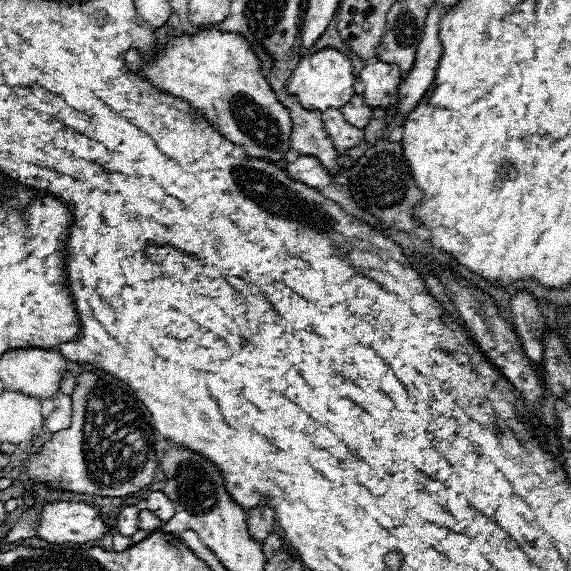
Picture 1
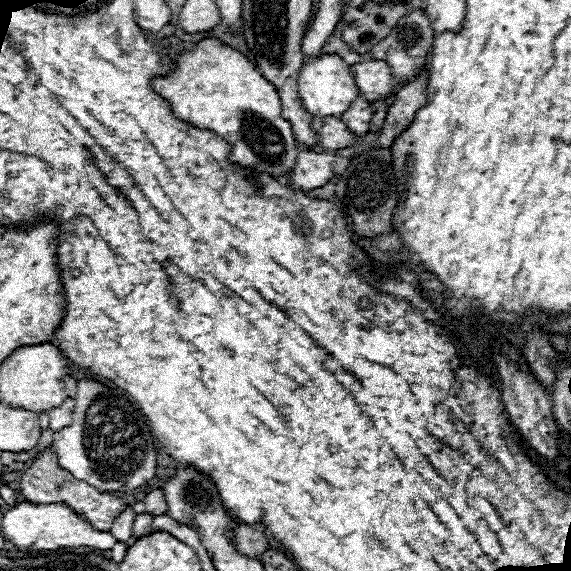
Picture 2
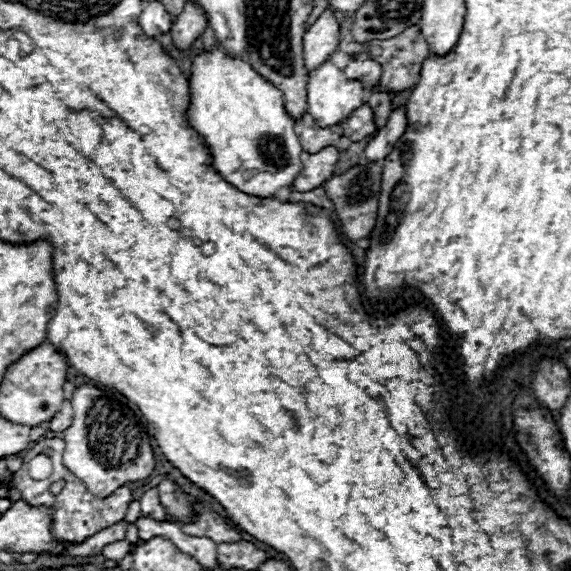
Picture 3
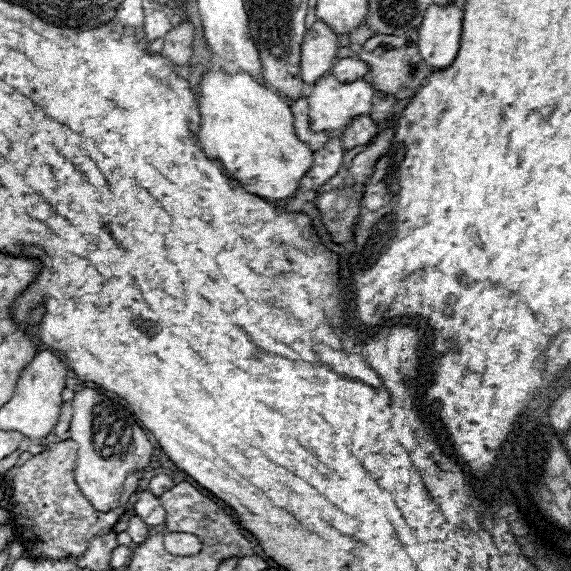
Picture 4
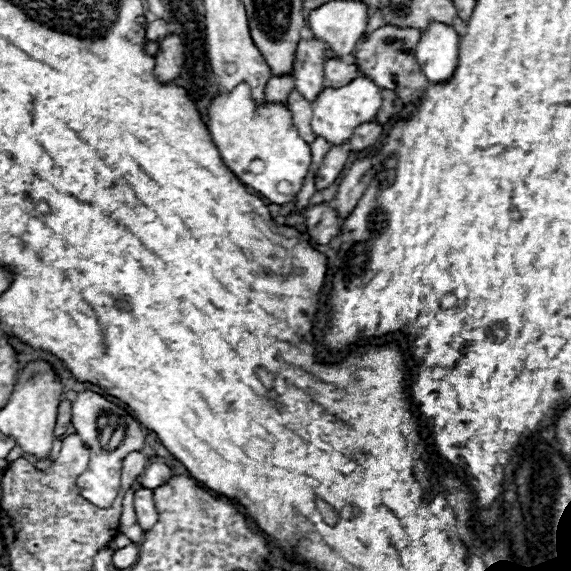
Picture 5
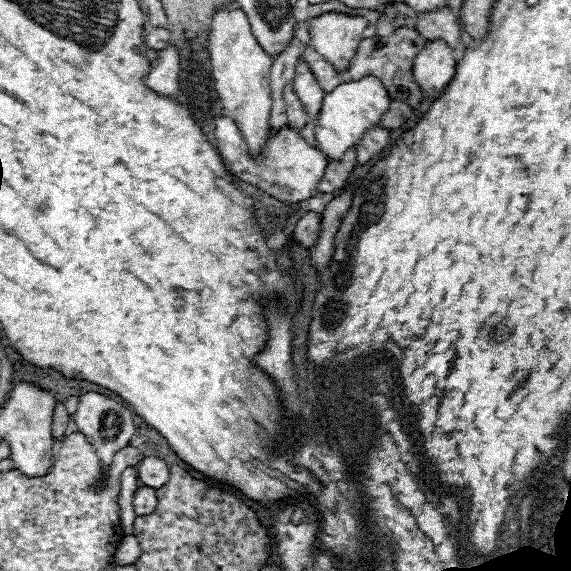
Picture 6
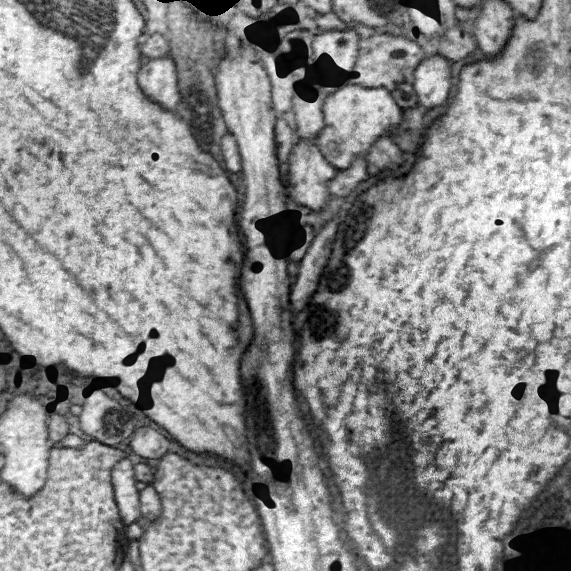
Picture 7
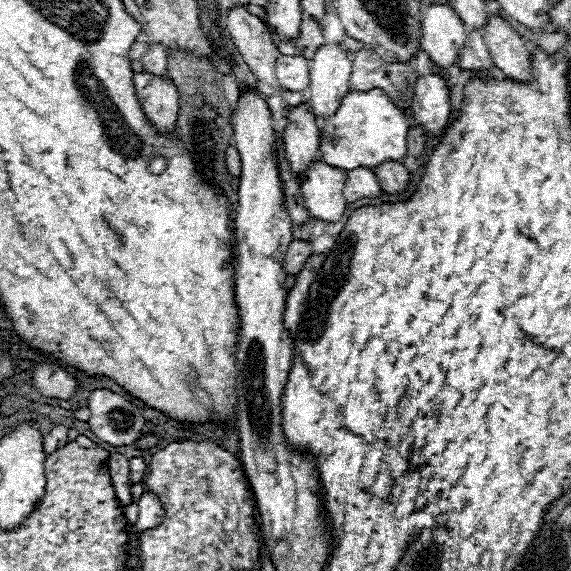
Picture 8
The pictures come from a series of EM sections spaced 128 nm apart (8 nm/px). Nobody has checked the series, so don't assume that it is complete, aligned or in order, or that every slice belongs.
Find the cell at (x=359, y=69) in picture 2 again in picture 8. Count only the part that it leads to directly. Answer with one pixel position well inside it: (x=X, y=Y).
(x=291, y=71)

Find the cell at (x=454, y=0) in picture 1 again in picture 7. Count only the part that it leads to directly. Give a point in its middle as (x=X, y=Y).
(x=433, y=78)

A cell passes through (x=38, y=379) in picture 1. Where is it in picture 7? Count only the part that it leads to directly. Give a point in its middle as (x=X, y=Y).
(x=21, y=435)

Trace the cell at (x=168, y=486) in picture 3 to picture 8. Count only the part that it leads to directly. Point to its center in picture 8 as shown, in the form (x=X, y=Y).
(x=138, y=467)

